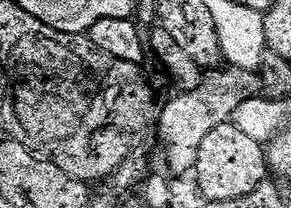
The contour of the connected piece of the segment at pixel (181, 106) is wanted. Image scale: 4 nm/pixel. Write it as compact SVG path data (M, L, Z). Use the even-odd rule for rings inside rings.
M228 66L225 71L225 74L217 82L208 80L198 88L177 93L166 104L160 124L159 145L162 147L162 152L164 150L164 158L168 161L169 168L176 174L184 174L187 170L189 173L198 160L198 148L202 148L202 140L206 140L206 136L210 136L210 132L214 132L214 128L218 128L223 122L229 121L234 108L238 108L238 104L242 104L242 100L250 100L261 93L262 87L259 77L253 71L243 70L238 72L237 66Z

